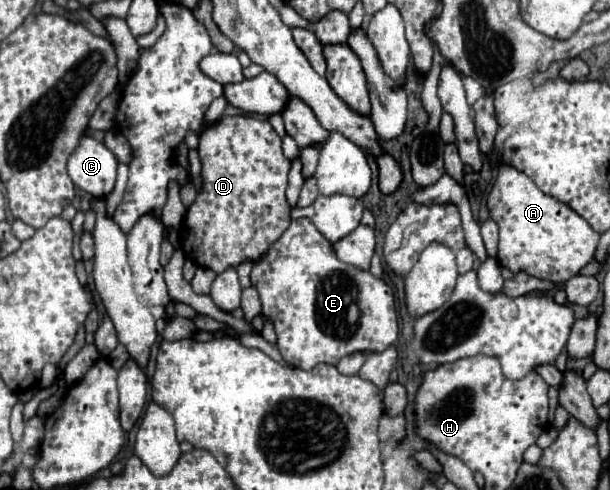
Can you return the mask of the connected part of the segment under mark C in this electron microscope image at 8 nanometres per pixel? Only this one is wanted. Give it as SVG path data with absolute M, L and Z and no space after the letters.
M85 135L77 151L67 161L71 181L91 193L95 199L107 199L117 179L117 157L105 147L105 143Z

